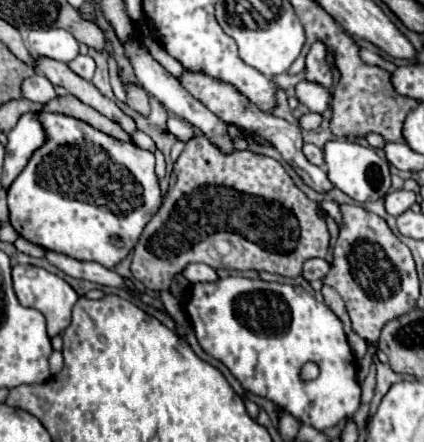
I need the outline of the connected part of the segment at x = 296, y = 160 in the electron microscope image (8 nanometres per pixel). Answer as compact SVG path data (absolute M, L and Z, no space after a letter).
M184 69L184 73L180 75L180 83L182 87L194 97L198 99L206 109L210 109L220 121L224 121L226 125L234 125L234 127L240 127L240 129L246 129L248 133L252 135L258 135L262 139L266 139L268 143L272 143L286 159L286 163L290 167L294 167L294 171L304 179L306 185L310 185L312 189L316 191L328 191L332 187L332 183L328 181L326 177L326 171L322 167L316 167L312 165L304 155L302 155L302 135L300 135L300 127L294 125L294 123L288 123L280 117L274 117L266 111L262 111L260 107L256 107L248 97L244 97L234 85L230 83L222 83L222 81L216 81L212 77L208 77L206 73L202 71L192 71L192 69Z

